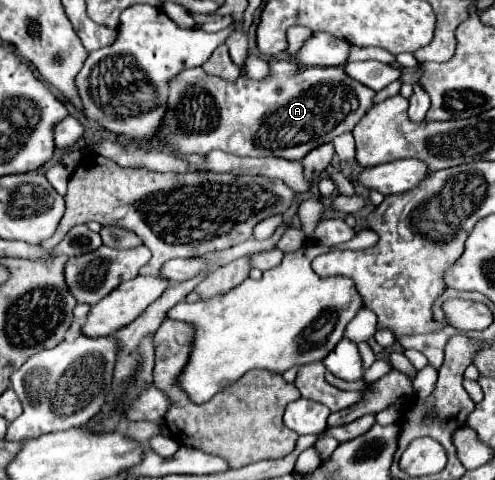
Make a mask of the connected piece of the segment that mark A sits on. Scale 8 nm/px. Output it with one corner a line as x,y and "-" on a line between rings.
269,61
269,75
261,81
241,75
237,81
227,81
221,77
205,75
201,67
185,69
169,81
169,99
167,111
157,133
147,141
133,141
123,135
117,135
117,143
123,149
129,149
131,143
137,143
141,149
155,149
171,157
181,159
179,155
209,155
219,149
237,157
283,157
299,161
315,149
317,145
333,141
337,135
351,131
365,111
371,107
375,91
351,79
343,67
307,67
299,69
291,61

